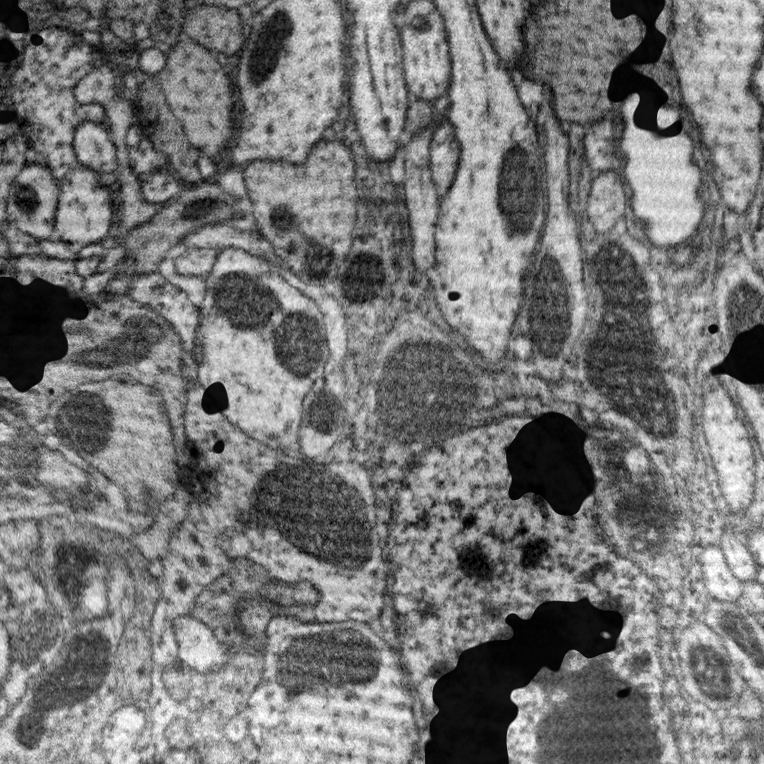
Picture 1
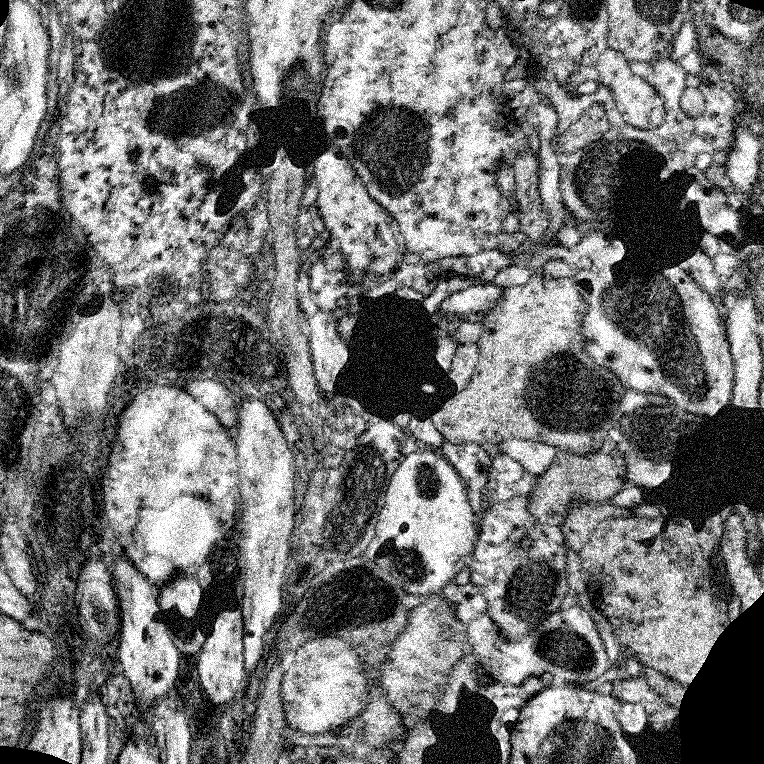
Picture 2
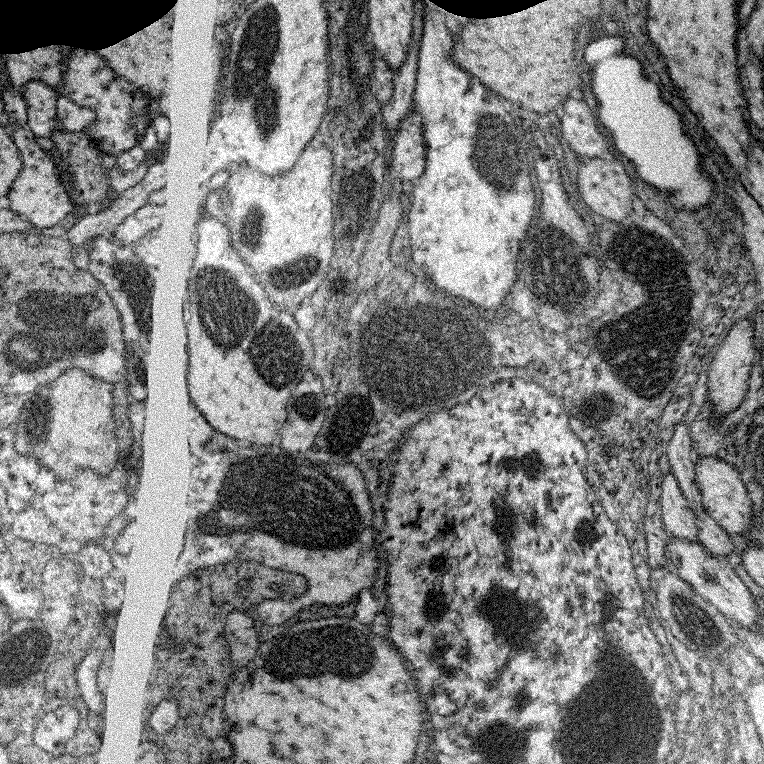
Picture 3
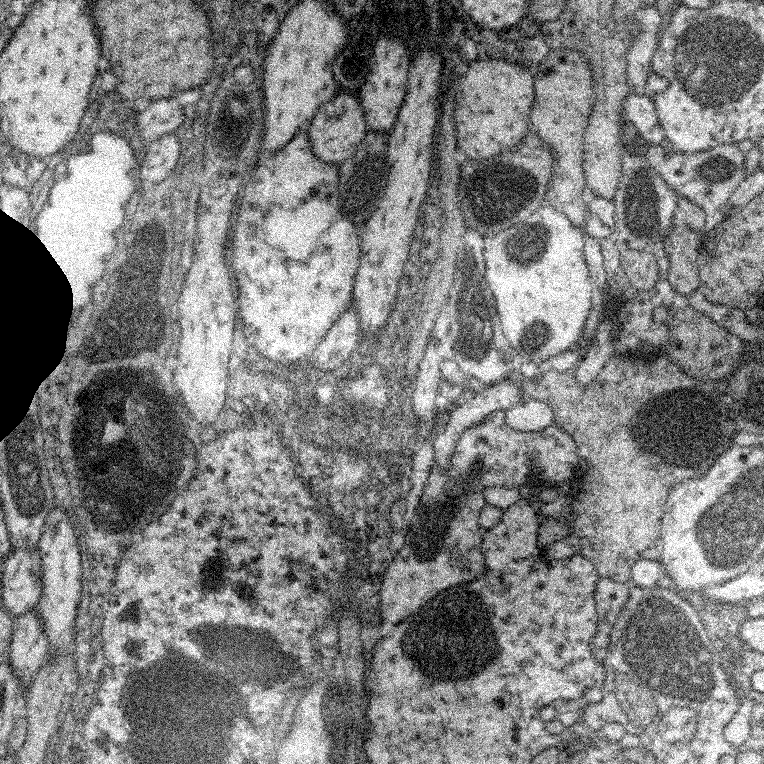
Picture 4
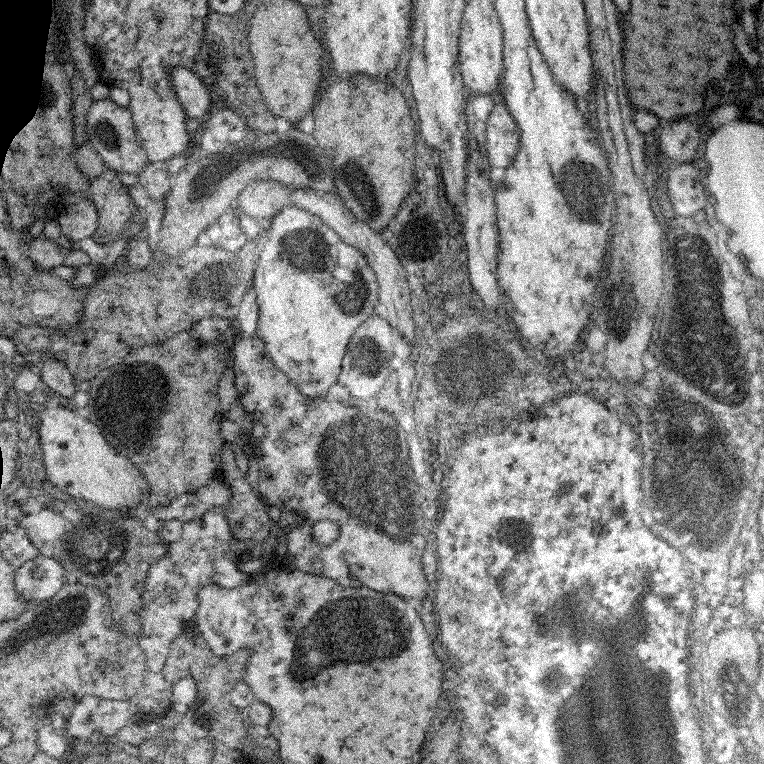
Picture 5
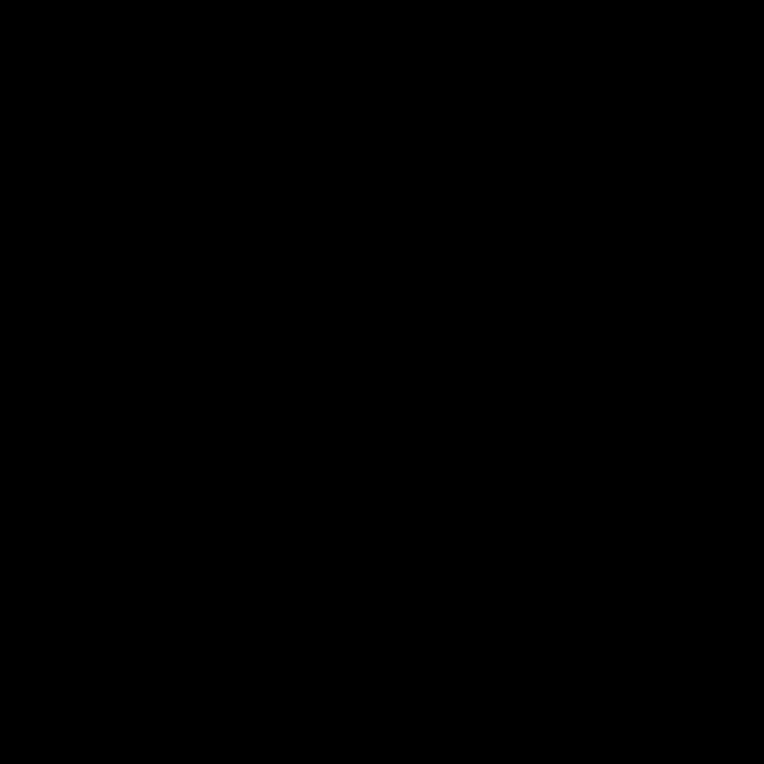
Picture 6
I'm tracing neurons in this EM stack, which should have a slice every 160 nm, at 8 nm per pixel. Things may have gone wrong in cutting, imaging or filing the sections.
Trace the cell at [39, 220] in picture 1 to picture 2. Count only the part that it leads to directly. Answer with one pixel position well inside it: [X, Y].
[569, 646]

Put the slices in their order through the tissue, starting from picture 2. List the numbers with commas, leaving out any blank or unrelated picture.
2, 4, 5, 1, 3

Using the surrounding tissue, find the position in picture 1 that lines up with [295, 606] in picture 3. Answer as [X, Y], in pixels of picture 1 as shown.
[307, 609]

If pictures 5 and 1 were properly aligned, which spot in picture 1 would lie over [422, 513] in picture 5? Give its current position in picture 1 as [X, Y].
[384, 555]

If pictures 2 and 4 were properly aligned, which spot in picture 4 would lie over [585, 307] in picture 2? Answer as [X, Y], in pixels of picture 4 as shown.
[665, 521]

